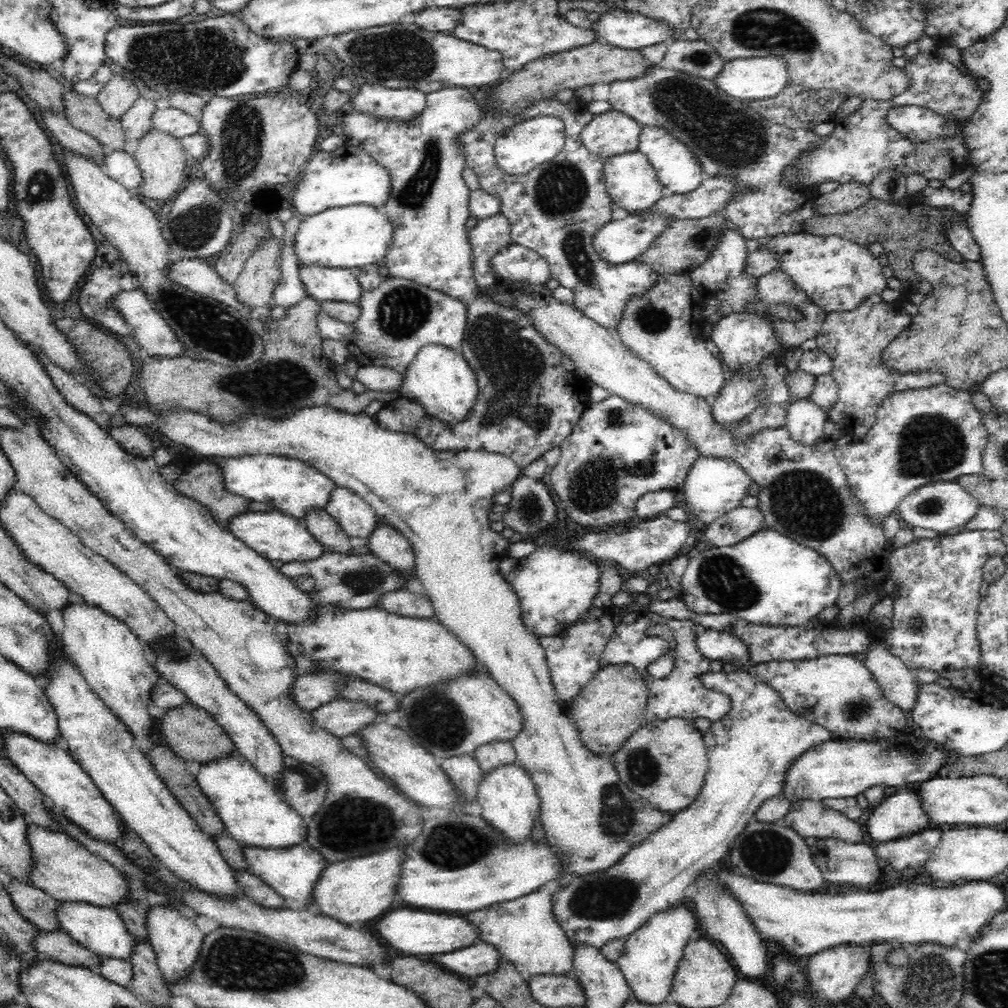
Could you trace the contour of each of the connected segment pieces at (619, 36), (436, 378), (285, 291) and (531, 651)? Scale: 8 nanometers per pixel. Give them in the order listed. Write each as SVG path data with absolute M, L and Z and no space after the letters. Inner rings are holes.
M609 9L590 27L598 33L598 38L606 40L606 44L632 50L669 44L676 36L676 29L670 21L624 9Z
M442 344L422 346L414 360L408 364L404 376L404 382L399 390L401 397L421 402L432 417L438 417L442 421L463 419L472 410L479 392L478 376L473 366L460 350Z
M292 215L292 218L284 224L284 248L280 260L281 277L272 292L272 303L287 309L298 304L307 295L300 278L299 264L293 254L293 238L302 221L302 218Z
M132 397L122 402L120 415L123 416L122 420L126 422L126 424L134 426L144 433L148 433L148 430L152 430L152 432L164 436L166 440L170 440L170 442L174 442L174 444L180 444L181 448L194 451L203 457L221 456L222 458L244 458L244 456L262 454L302 460L308 465L314 466L319 472L326 474L331 480L334 480L336 486L346 487L354 491L354 493L358 493L358 496L362 497L366 503L370 504L379 519L390 523L390 525L394 525L398 531L404 533L404 536L411 542L414 553L415 565L413 570L415 571L415 578L420 580L421 584L424 586L425 594L432 601L439 623L442 624L444 628L448 629L448 631L452 632L452 634L455 634L464 646L468 647L468 650L471 651L477 660L477 664L485 668L490 675L502 685L502 688L506 689L506 692L515 700L519 708L519 714L523 721L521 729L511 740L516 749L517 762L532 775L532 779L534 779L534 783L536 783L538 796L540 797L540 823L544 830L544 835L549 840L549 844L551 844L555 850L559 850L559 854L570 855L570 857L564 857L564 859L566 859L567 870L560 878L561 885L567 884L574 876L582 876L582 874L590 874L590 872L600 872L600 870L610 868L610 865L615 866L617 860L624 857L632 848L640 844L642 840L646 840L646 837L657 832L674 819L674 813L664 812L664 810L654 808L648 799L639 797L636 793L632 792L632 790L620 780L618 771L613 765L613 761L606 762L600 755L592 753L584 746L578 729L574 726L572 719L566 715L566 704L559 702L555 686L551 681L550 669L548 668L544 647L540 644L539 637L532 634L523 623L520 599L518 599L514 587L506 581L505 575L500 572L500 567L498 566L500 566L501 560L507 556L510 540L500 534L506 526L500 518L493 517L492 510L494 510L495 504L494 496L496 496L498 492L502 492L502 490L509 490L512 484L516 482L518 478L521 478L522 474L526 474L525 470L522 470L515 460L512 460L512 458L502 453L488 452L484 449L434 449L434 447L428 447L428 445L426 445L420 437L414 435L414 433L396 432L380 427L375 417L371 417L364 412L348 413L338 408L330 408L330 406L306 406L306 408L300 408L300 410L294 410L294 412L284 415L264 415L252 412L252 414L240 415L237 419L232 419L231 421L224 421L206 416L204 413L187 410L186 408L154 408L151 404L140 404L138 400Z

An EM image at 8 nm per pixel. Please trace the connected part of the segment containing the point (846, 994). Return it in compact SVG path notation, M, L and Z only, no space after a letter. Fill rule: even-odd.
M869 943L867 946L838 944L838 946L824 948L822 952L811 955L808 958L808 971L810 971L810 983L816 992L816 999L832 1001L853 999L856 984L860 984L860 980L864 978L866 972L872 971L870 964L873 962L873 952L871 952L873 946L873 943Z

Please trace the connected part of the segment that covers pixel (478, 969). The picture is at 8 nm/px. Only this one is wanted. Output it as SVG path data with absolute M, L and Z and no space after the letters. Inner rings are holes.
M480 942L446 955L430 954L425 960L436 961L454 974L467 979L477 976L492 974L498 970L498 964L505 960L502 952L494 944Z

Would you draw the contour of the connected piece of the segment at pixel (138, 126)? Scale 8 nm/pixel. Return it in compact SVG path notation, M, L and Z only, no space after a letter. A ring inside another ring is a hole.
M139 96L120 117L126 140L140 140L141 136L152 129L154 112L156 112L156 101Z

